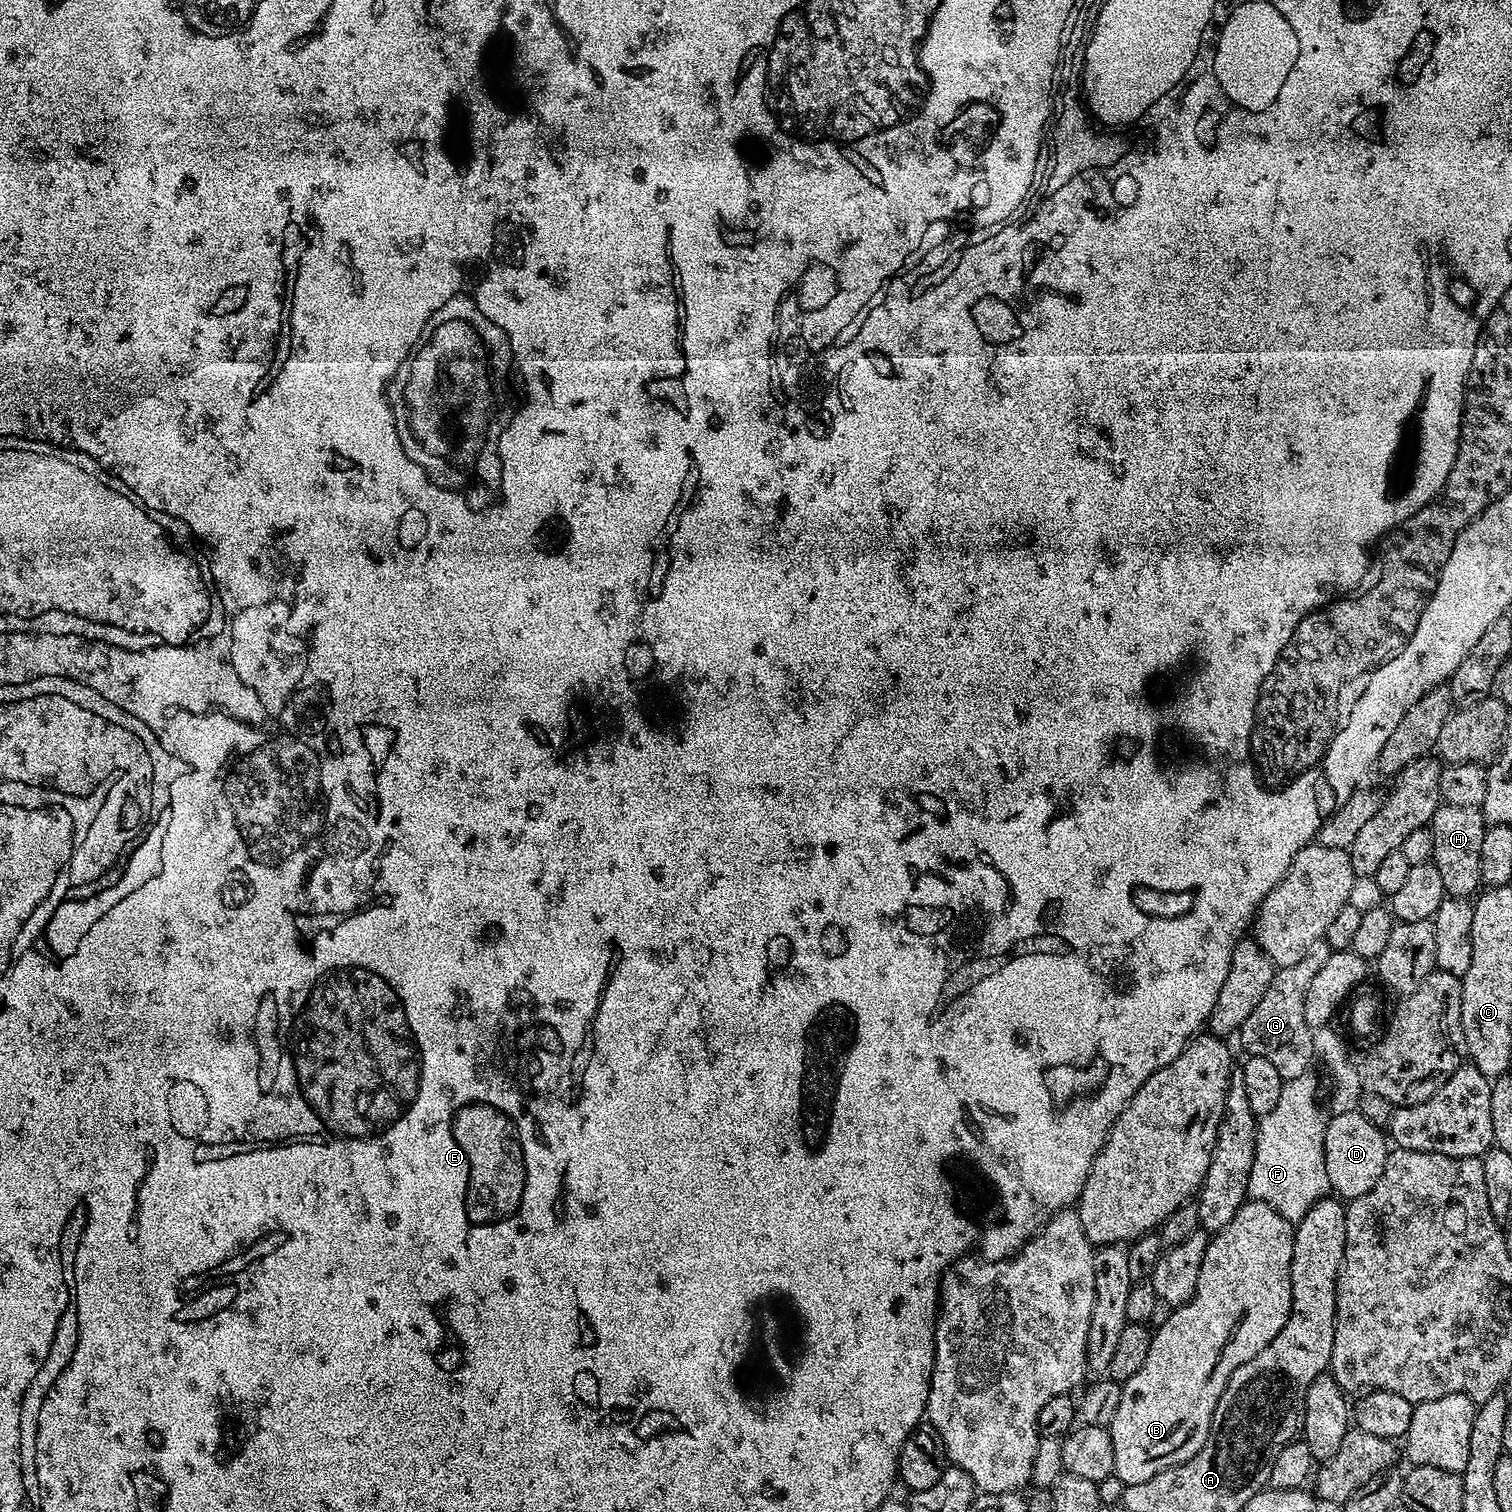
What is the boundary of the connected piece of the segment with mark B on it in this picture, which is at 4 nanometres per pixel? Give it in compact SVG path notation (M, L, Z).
M1249 1199L1238 1210L1238 1214L1234 1214L1234 1218L1230 1218L1230 1226L1226 1226L1209 1239L1206 1246L1206 1258L1202 1258L1202 1270L1198 1274L1198 1286L1194 1298L1190 1298L1190 1302L1186 1302L1181 1308L1173 1310L1170 1318L1160 1328L1153 1331L1150 1354L1146 1356L1142 1370L1138 1370L1138 1374L1134 1374L1134 1378L1123 1381L1118 1402L1118 1414L1114 1414L1114 1422L1110 1426L1110 1431L1114 1442L1114 1466L1116 1467L1114 1475L1122 1478L1125 1486L1146 1482L1162 1470L1175 1468L1177 1464L1185 1464L1190 1457L1198 1454L1198 1450L1202 1450L1209 1434L1212 1433L1212 1419L1216 1413L1216 1407L1234 1374L1234 1370L1238 1370L1238 1366L1250 1362L1250 1358L1254 1358L1266 1345L1274 1342L1278 1330L1282 1330L1282 1326L1286 1326L1286 1318L1290 1318L1295 1237L1294 1225L1286 1218L1282 1218L1282 1214L1278 1214L1278 1210L1274 1210L1261 1200Z

